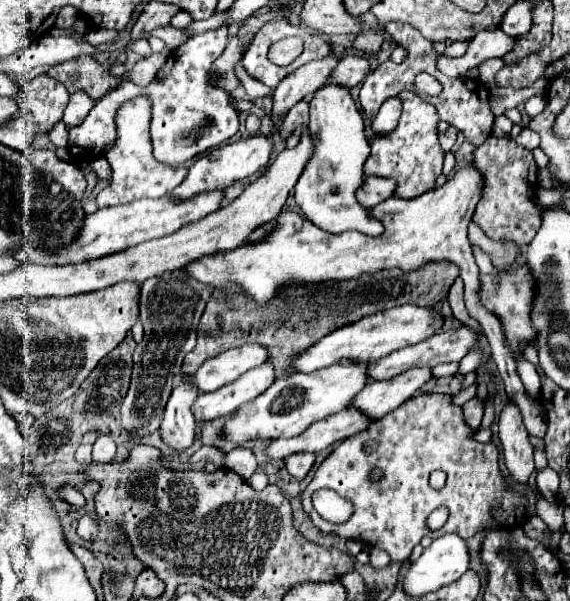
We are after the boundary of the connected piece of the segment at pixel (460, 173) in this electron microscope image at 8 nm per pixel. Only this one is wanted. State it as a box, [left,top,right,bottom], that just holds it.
[187,166,547,438]

